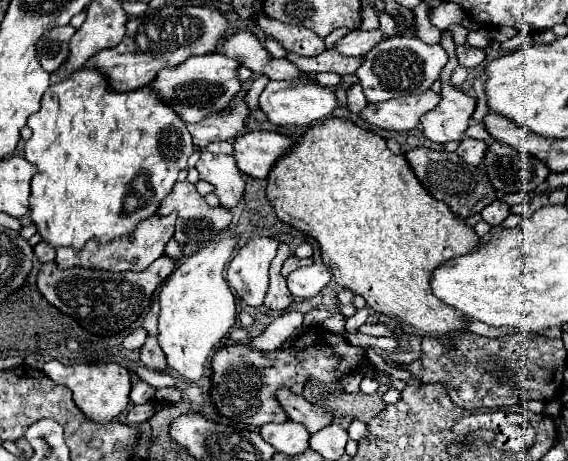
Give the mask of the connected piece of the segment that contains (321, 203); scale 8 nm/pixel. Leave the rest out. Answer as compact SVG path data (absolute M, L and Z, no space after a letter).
M327 118L309 126L271 168L267 176L267 198L281 222L311 236L319 244L321 258L339 286L361 294L379 314L399 320L405 334L441 338L445 332L467 328L461 312L433 296L429 276L447 258L471 252L479 244L479 236L465 220L457 220L447 204L435 200L419 184L407 158L391 152L379 134L347 118Z

